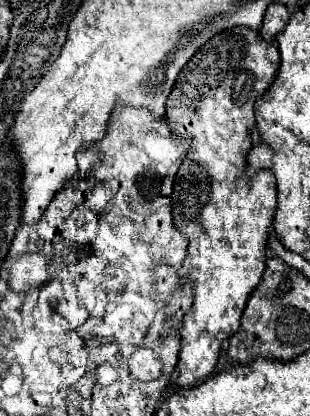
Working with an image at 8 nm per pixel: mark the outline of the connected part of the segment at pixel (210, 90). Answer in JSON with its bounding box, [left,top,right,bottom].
[166,26,280,386]

